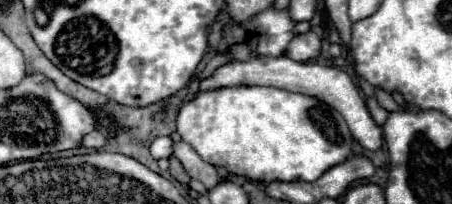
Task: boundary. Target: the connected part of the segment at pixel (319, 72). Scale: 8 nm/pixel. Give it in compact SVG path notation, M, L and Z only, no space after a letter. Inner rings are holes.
M259 55L259 57L255 57L251 61L245 61L245 63L231 61L227 65L219 67L211 77L201 81L199 91L233 87L233 85L271 85L271 87L279 87L279 89L285 89L285 91L317 97L323 103L327 103L329 107L337 109L345 117L353 137L361 143L363 149L377 151L383 145L381 125L377 125L373 121L373 117L369 115L365 99L359 95L357 85L353 83L351 75L345 73L343 69L339 69L339 67L329 67L329 65L319 65L319 63L299 63L299 61L293 61L285 55L283 57L263 57L263 55Z

